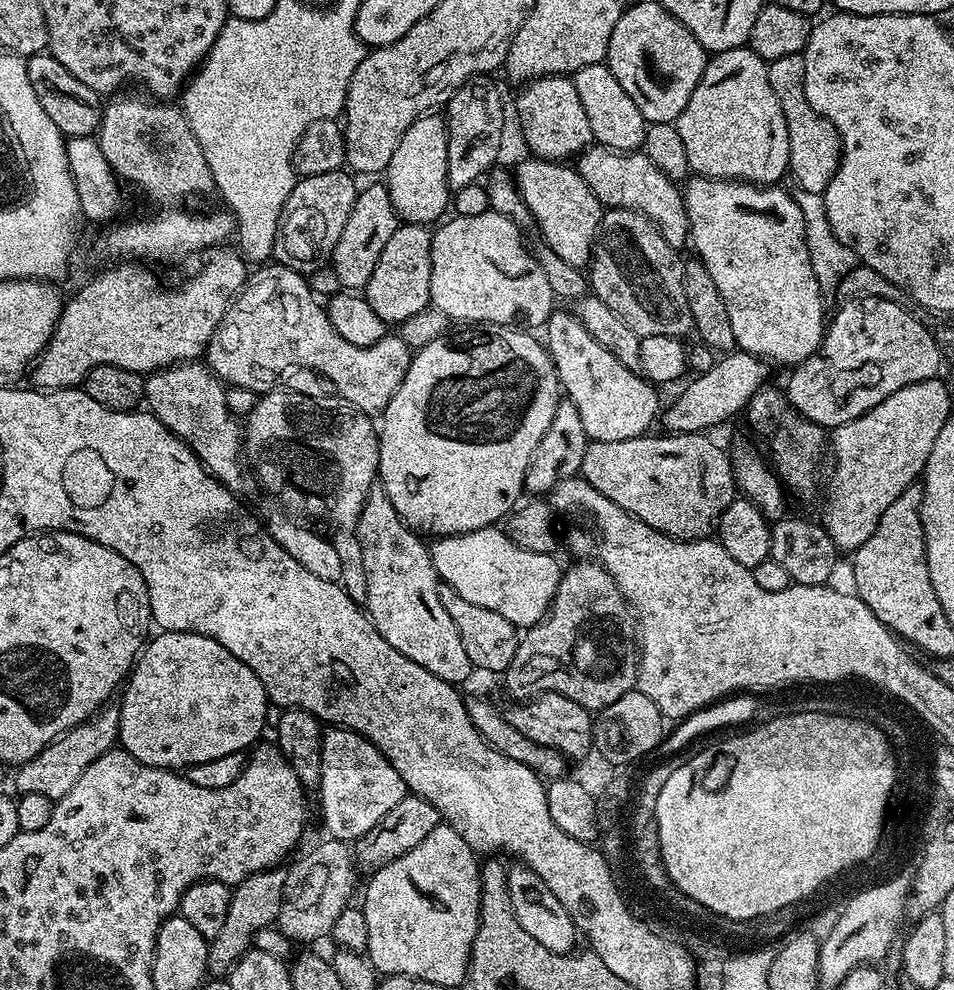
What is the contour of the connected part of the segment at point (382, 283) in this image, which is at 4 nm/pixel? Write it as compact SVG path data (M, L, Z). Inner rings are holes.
M401 223L386 241L386 246L382 249L382 258L378 258L378 266L374 266L374 274L370 274L370 282L362 289L362 295L370 302L374 314L384 320L385 325L398 326L406 322L406 318L418 314L418 310L429 307L431 269L432 232L422 224Z

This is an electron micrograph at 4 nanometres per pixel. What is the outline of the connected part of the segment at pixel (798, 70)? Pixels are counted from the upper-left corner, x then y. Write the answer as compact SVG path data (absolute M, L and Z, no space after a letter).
M786 54L779 56L777 60L767 61L767 65L770 86L778 97L778 106L782 106L782 114L786 114L786 130L790 134L790 162L788 166L791 179L796 179L794 182L796 188L823 196L826 186L830 186L830 178L834 178L840 165L840 135L838 130L834 126L834 122L830 122L822 114L818 114L818 110L814 110L814 106L810 106L810 102L806 102L803 55Z

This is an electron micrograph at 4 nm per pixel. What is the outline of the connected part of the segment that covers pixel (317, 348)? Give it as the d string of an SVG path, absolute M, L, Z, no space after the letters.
M275 262L265 263L263 266L257 267L255 271L249 275L244 281L244 287L236 293L236 299L226 310L226 314L222 318L222 322L214 330L214 334L210 338L206 349L206 363L212 369L214 375L225 385L233 384L236 388L249 388L255 394L263 394L271 392L277 388L286 388L289 392L301 392L307 396L326 396L332 393L339 396L340 399L353 404L360 412L369 414L383 413L385 406L390 402L390 398L394 398L394 394L398 390L398 386L402 382L402 378L406 378L406 370L410 366L414 355L413 349L406 346L406 342L402 342L402 338L398 334L385 334L378 342L374 342L374 346L354 346L354 342L346 342L346 338L342 338L342 334L338 334L338 330L334 330L334 326L330 326L330 318L326 311L325 305L320 304L312 297L312 292L308 289L308 284L301 273L290 270L286 266Z

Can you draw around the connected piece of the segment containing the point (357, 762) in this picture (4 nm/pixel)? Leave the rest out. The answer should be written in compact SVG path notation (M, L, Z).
M332 726L321 735L322 742L322 774L318 785L320 792L320 816L324 819L324 828L333 840L355 842L359 836L366 834L366 830L374 830L378 822L382 822L384 815L406 795L406 789L398 770L386 762L386 758L374 747L365 736L351 732L349 728Z

